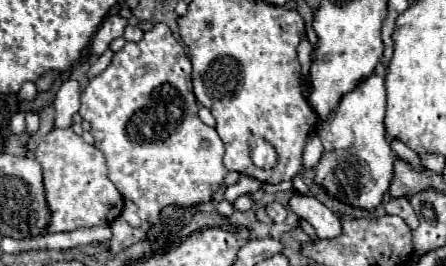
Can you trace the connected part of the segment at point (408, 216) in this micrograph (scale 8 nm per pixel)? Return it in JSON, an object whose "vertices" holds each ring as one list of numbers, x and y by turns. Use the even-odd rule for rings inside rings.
{"vertices":[[400,197,400,199,390,199,388,203,384,203,384,209,388,215,400,215,408,225,410,229,416,229,418,227,418,217,412,209,412,205,408,203,406,197]]}

